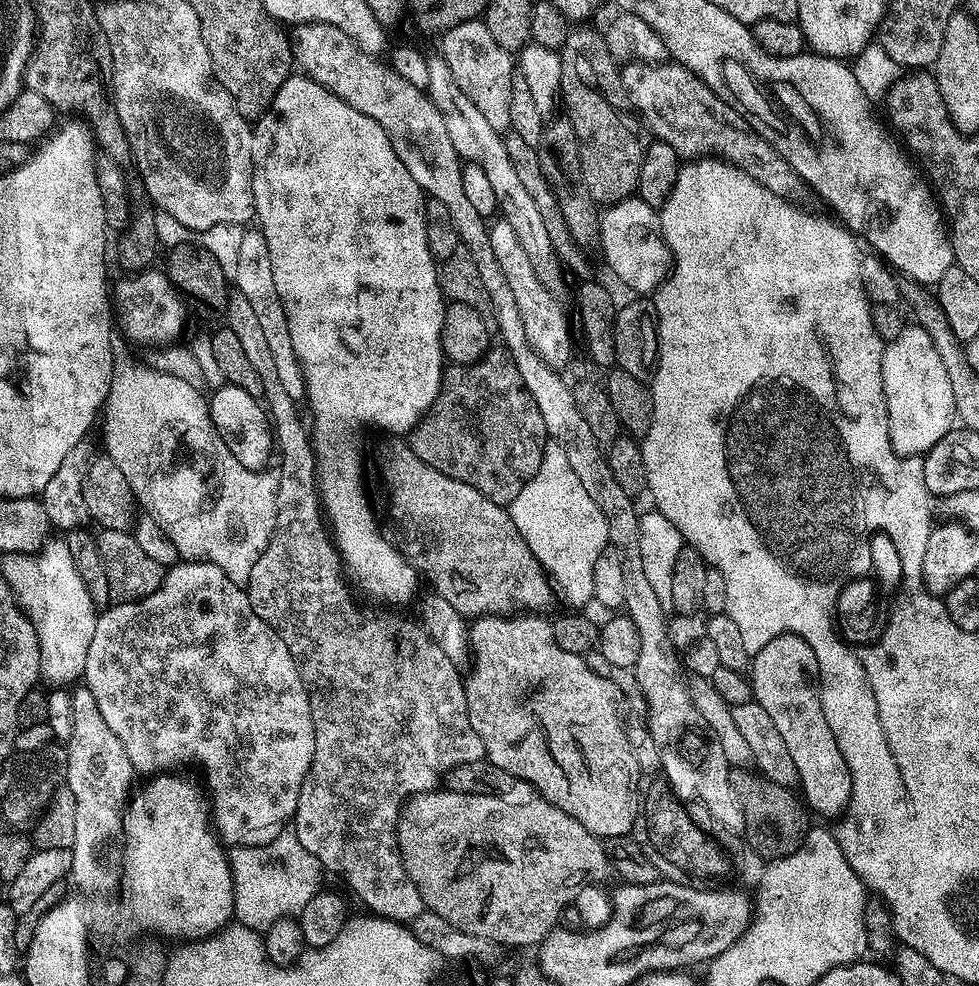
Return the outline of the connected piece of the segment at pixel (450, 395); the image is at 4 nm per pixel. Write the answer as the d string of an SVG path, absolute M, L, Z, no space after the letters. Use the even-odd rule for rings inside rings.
M489 351L477 364L452 366L445 371L438 398L424 419L412 429L410 443L414 454L418 454L426 466L434 466L434 470L442 470L442 474L458 478L458 482L466 482L466 486L474 486L474 490L486 494L490 502L511 506L522 486L538 474L550 437L538 406L534 406L534 398L530 398L522 382L522 374L518 374L507 351L499 351Z

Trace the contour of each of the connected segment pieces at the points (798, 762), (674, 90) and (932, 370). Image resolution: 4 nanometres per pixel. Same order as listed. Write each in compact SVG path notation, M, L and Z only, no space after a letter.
M789 632L770 638L750 660L752 699L770 714L774 726L778 726L778 734L782 734L786 742L786 750L790 750L790 758L794 758L794 766L800 768L798 788L805 805L815 815L817 812L820 816L840 818L848 810L852 779L846 758L842 758L842 750L838 750L838 742L834 742L834 734L830 734L830 726L826 726L826 714L814 683L817 676L814 650Z
M628 62L621 68L624 69L620 72L620 84L629 102L640 111L645 126L653 132L651 135L674 146L681 158L719 158L750 174L750 178L766 186L766 190L785 198L795 197L795 192L802 188L800 176L776 153L774 146L752 131L744 119L730 106L726 106L726 102L722 102L722 98L718 98L718 94L714 94L714 90L710 90L710 86L701 82L689 68L683 68L675 62Z
M904 326L898 338L884 344L880 365L882 366L882 386L886 398L886 410L888 411L890 442L900 456L923 457L943 435L954 428L956 403L950 374L946 374L946 366L942 366L942 358L938 358L938 350L934 350L934 342L930 334L926 334L926 330L915 326Z

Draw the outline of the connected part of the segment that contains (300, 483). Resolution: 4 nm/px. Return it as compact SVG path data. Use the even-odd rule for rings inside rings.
M233 291L228 298L228 311L226 313L226 327L230 330L234 330L234 334L238 338L238 342L242 345L242 351L246 354L246 359L252 363L254 366L254 371L258 373L258 378L262 378L262 390L264 391L264 395L262 397L263 403L266 405L266 411L270 417L270 423L272 425L272 431L274 433L274 448L278 453L278 460L280 456L280 480L275 481L276 485L276 525L274 526L274 530L272 531L272 537L270 538L270 542L266 546L266 550L261 554L258 558L258 562L254 562L254 570L250 570L250 574L248 575L248 579L246 581L246 591L248 593L248 597L250 598L250 606L254 606L254 614L258 614L258 618L262 618L262 622L266 622L271 626L275 632L278 634L278 638L282 638L282 642L286 642L286 650L290 650L290 654L294 658L294 662L298 666L298 674L302 678L302 682L306 686L306 694L310 698L310 714L314 718L314 758L312 759L312 765L310 766L310 770L306 774L306 778L302 782L302 790L298 794L298 806L296 807L296 814L294 817L294 831L296 833L296 837L298 838L298 842L302 842L302 846L306 851L308 851L317 862L319 862L321 869L325 873L333 872L336 876L341 876L342 879L348 883L348 888L353 892L354 895L357 896L358 899L361 900L362 903L365 904L369 909L367 910L369 913L375 914L377 916L384 917L385 920L399 920L401 922L411 922L412 920L418 918L423 915L426 911L424 906L423 898L418 894L418 886L414 882L410 882L410 878L408 877L408 871L404 868L404 863L402 862L402 858L400 857L400 843L398 842L398 838L396 837L396 827L400 824L400 813L405 804L408 803L412 797L417 796L418 794L422 794L423 792L434 792L437 791L441 787L442 781L448 774L452 771L452 769L458 768L463 764L476 764L485 759L484 755L484 747L482 746L482 738L478 738L478 734L474 730L474 726L470 726L470 714L466 710L466 694L464 693L464 682L462 679L461 669L457 664L450 661L449 658L446 658L445 654L442 654L442 649L440 646L435 644L432 641L431 637L428 636L428 633L424 631L419 623L415 619L407 620L404 616L399 616L396 612L391 612L388 608L363 608L362 605L356 604L356 600L352 597L352 592L348 589L348 584L344 581L344 572L346 573L346 564L342 559L342 553L340 548L337 545L337 541L334 539L333 533L330 531L329 525L326 523L326 512L322 507L322 495L318 487L318 469L316 466L316 450L314 447L313 437L310 435L310 428L303 424L300 421L300 412L298 409L297 401L292 400L290 398L290 394L286 394L286 389L282 387L282 381L278 379L278 370L276 368L276 363L274 362L274 357L270 354L269 346L266 342L266 338L264 337L264 333L262 331L262 326L258 326L258 317L254 315L254 310L250 307L250 302L246 302L246 298L238 291Z

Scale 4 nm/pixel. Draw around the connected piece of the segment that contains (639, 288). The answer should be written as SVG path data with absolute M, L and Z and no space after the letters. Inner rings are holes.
M635 194L629 196L627 200L619 200L616 204L607 205L607 207L600 212L600 238L598 244L599 247L604 247L604 256L608 259L608 264L612 267L613 274L616 275L626 287L633 288L633 290L636 291L636 294L644 294L640 292L648 292L648 294L655 293L656 289L659 288L665 280L669 279L672 253L668 250L668 243L666 243L664 237L660 235L660 222L658 219L657 209L652 208L646 202L642 202L640 197Z

